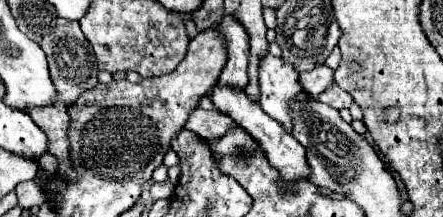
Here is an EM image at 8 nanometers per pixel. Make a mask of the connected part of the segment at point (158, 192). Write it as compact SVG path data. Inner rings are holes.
M154 183L152 187L150 187L150 197L156 201L156 199L168 199L170 195L172 195L172 191L170 191L170 187L172 187L172 183L166 183L166 185L160 185L160 183Z

